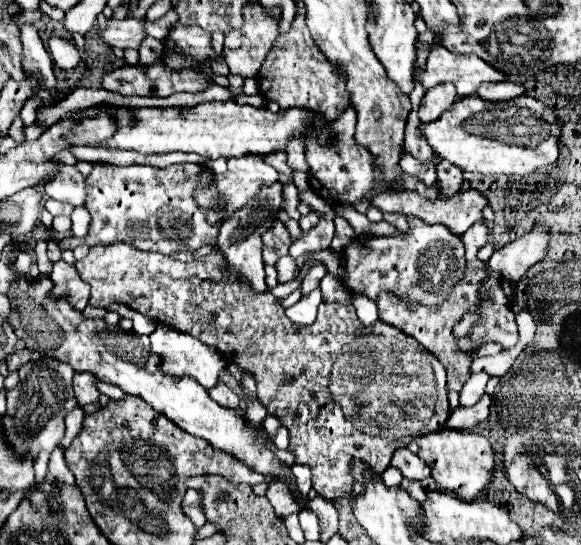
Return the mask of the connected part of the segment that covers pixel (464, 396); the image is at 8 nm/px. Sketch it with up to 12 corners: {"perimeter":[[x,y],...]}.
{"perimeter":[[472,373],[460,391],[460,405],[484,395],[488,373]]}

